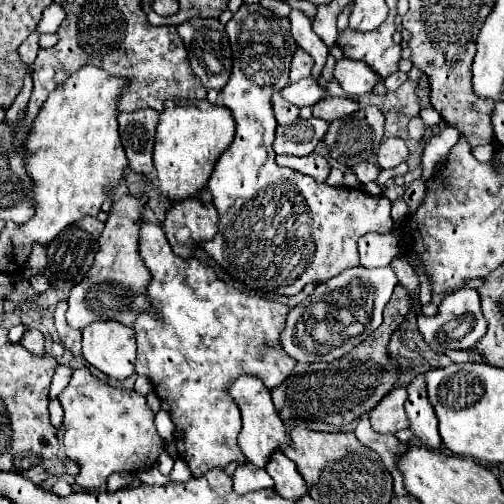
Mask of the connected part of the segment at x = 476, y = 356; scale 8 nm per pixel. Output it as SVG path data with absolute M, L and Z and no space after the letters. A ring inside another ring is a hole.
M447 349L445 351L445 354L450 358L453 363L482 361L479 352L455 351Z

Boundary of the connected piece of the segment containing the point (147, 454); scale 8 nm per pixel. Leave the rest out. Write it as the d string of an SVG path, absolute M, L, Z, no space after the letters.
M75 370L59 402L65 410L65 454L81 464L75 484L83 488L101 488L115 472L137 472L139 468L155 466L159 454L165 450L165 442L155 428L155 414L135 390L111 388L89 370Z

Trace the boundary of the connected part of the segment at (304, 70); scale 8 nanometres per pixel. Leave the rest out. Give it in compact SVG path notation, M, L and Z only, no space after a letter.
M297 48L291 62L291 82L311 76L311 70L313 70L313 58L303 48Z

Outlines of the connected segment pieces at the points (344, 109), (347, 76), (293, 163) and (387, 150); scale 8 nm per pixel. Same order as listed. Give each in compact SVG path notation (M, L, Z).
M325 96L323 100L319 100L313 106L313 116L315 118L323 118L327 122L333 122L341 116L349 116L359 108L359 104L355 100L349 98L333 98L333 96Z
M349 58L337 60L333 76L339 80L341 88L349 96L367 94L381 82L381 76L377 76L377 72L373 72L373 68L357 62L357 60L349 60Z
M311 154L311 156L305 156L305 158L299 158L299 156L277 156L275 158L279 166L287 166L291 170L297 170L301 174L309 174L313 176L317 182L325 182L329 172L331 172L331 166L329 162L319 156L319 154Z
M401 138L383 140L383 144L377 152L377 164L381 168L395 168L401 162L405 162L407 158L409 158L409 150L407 150L407 144Z

